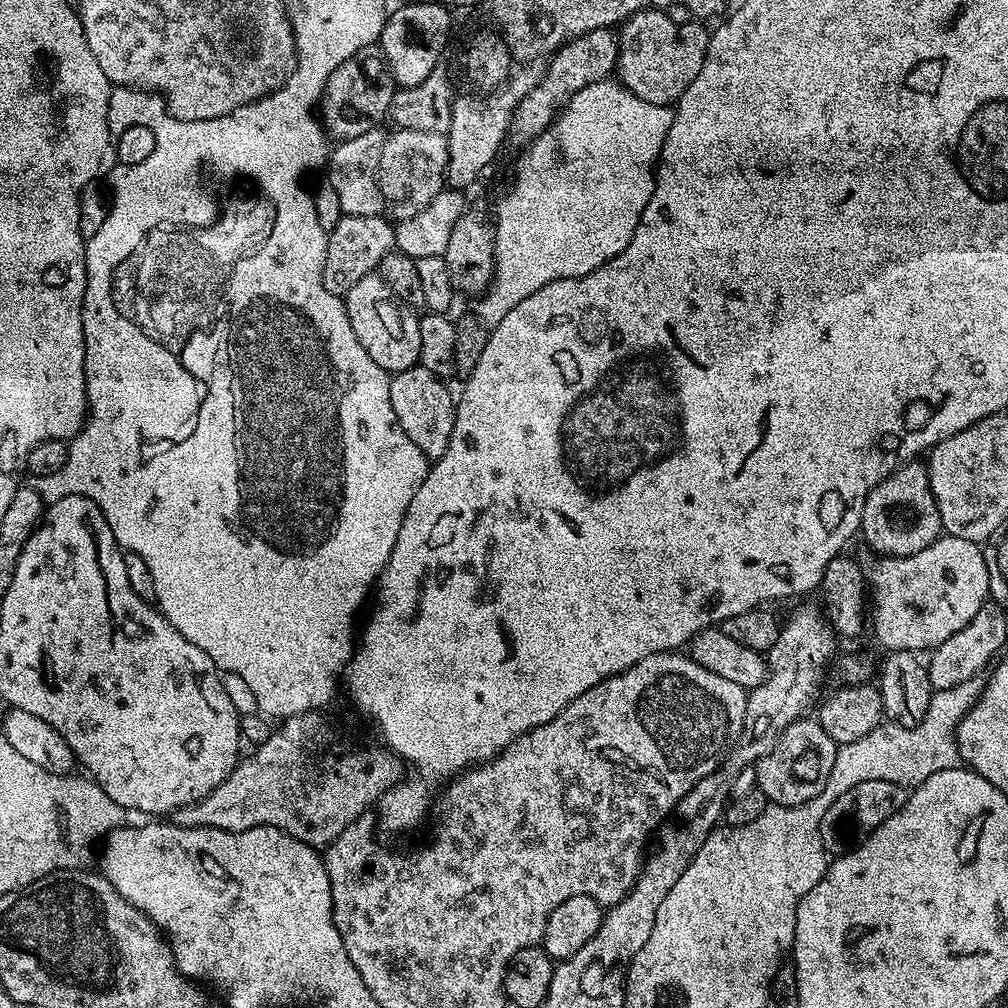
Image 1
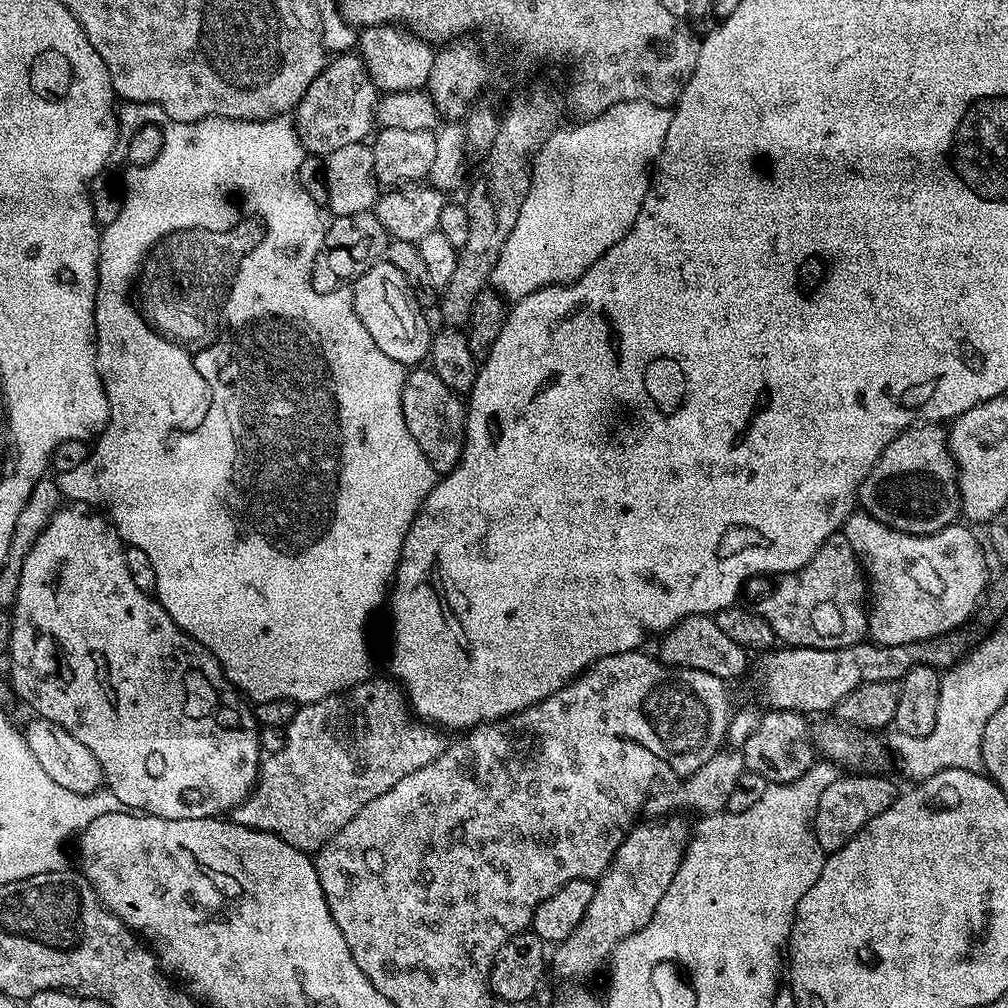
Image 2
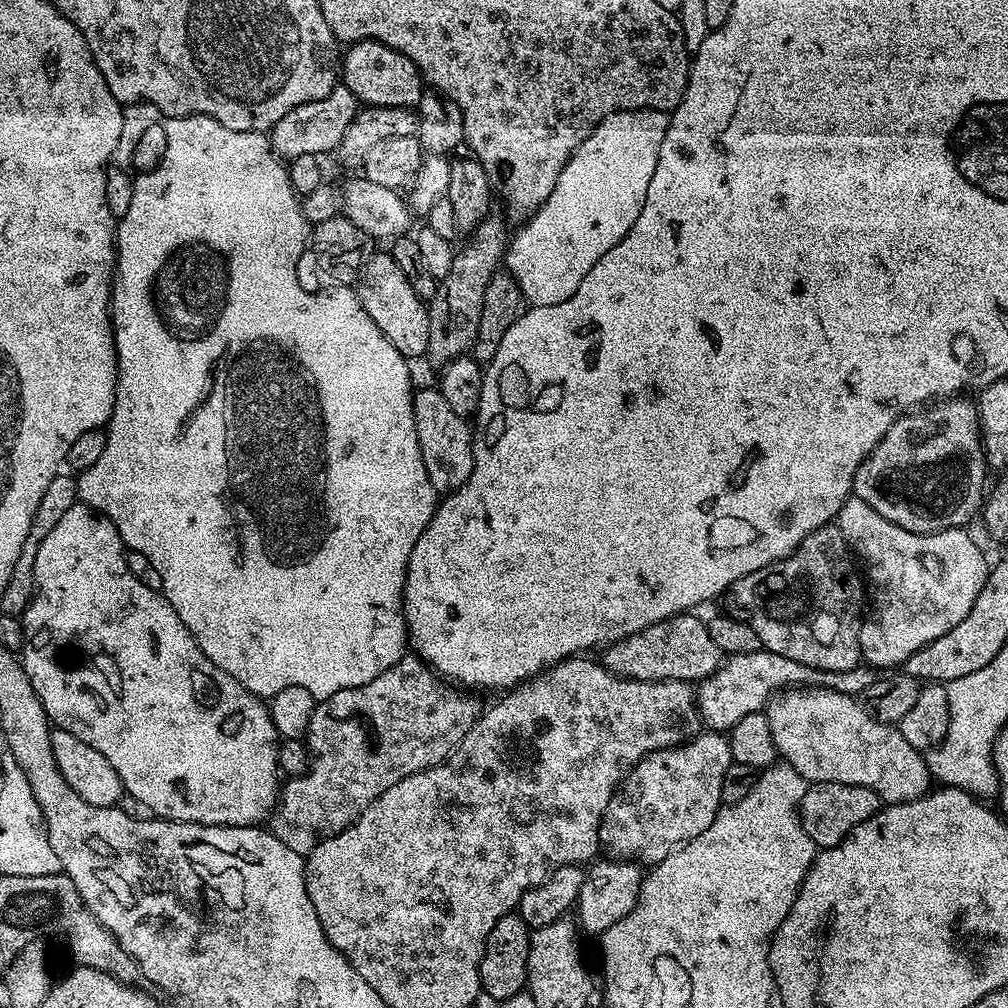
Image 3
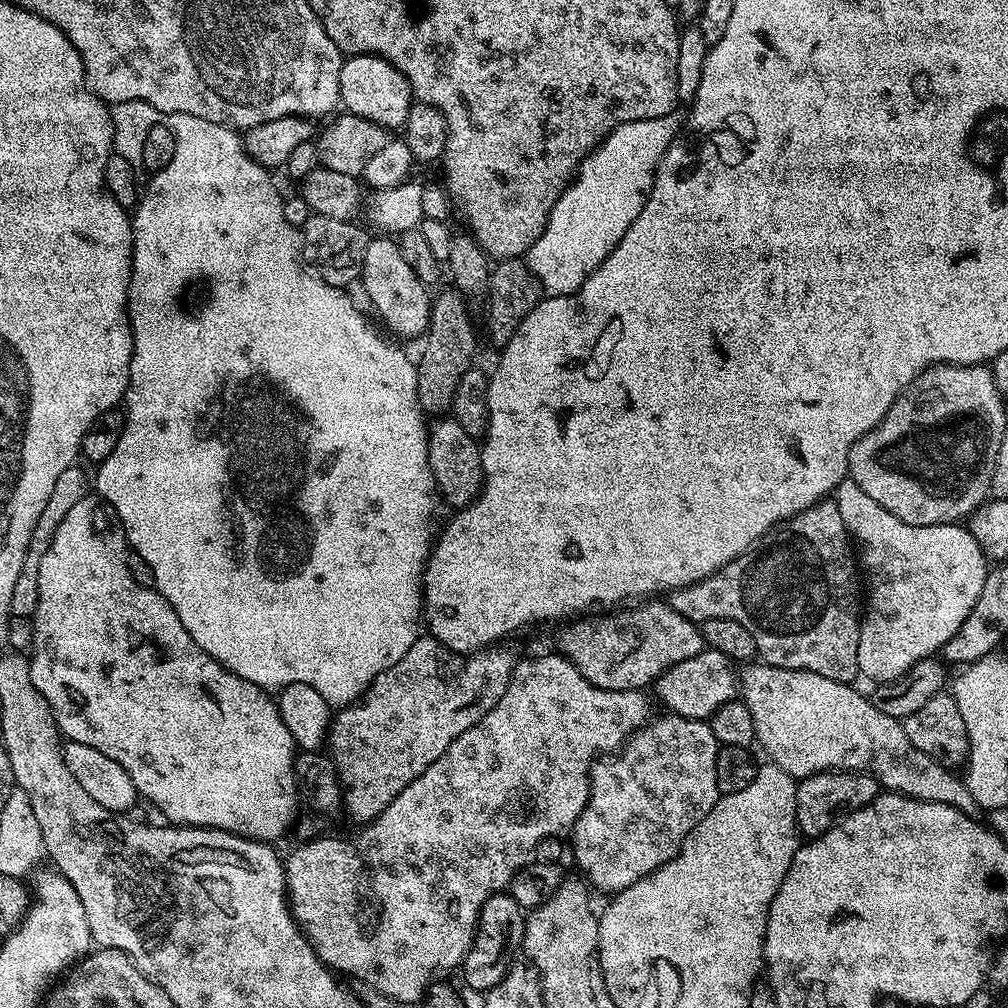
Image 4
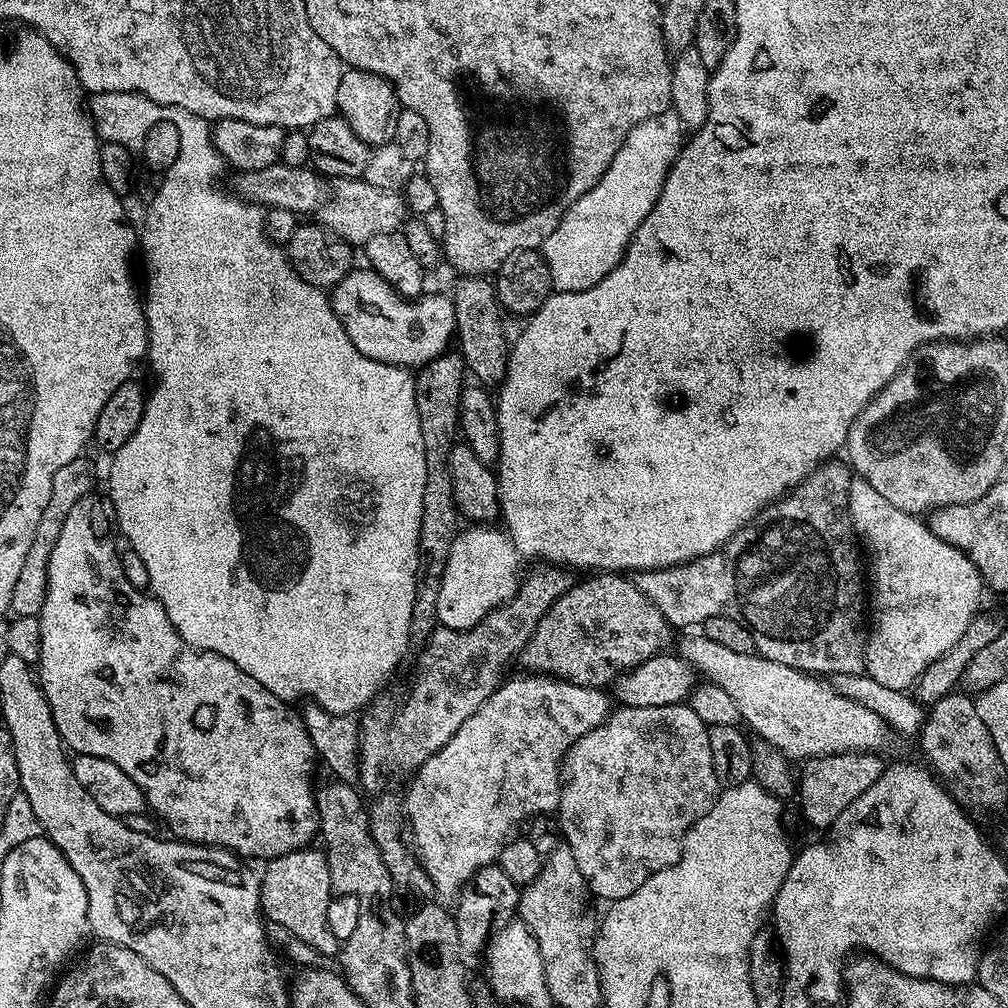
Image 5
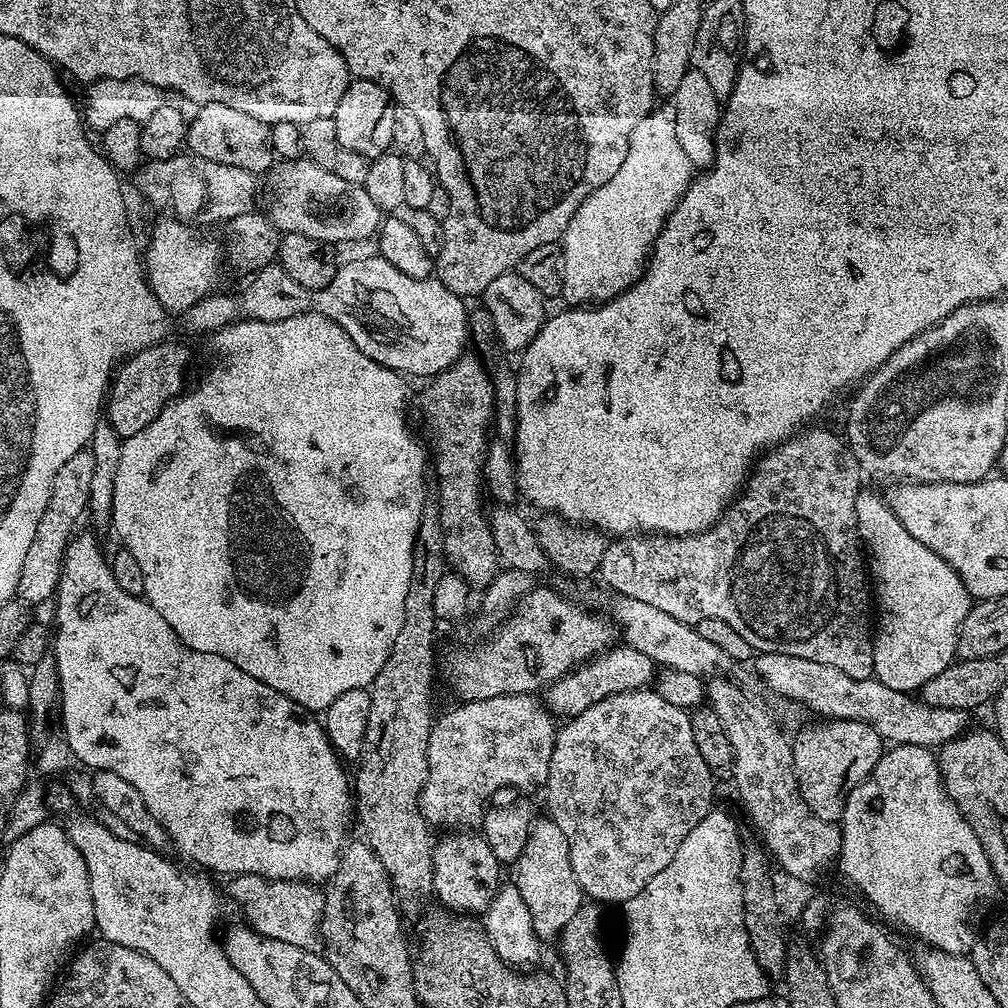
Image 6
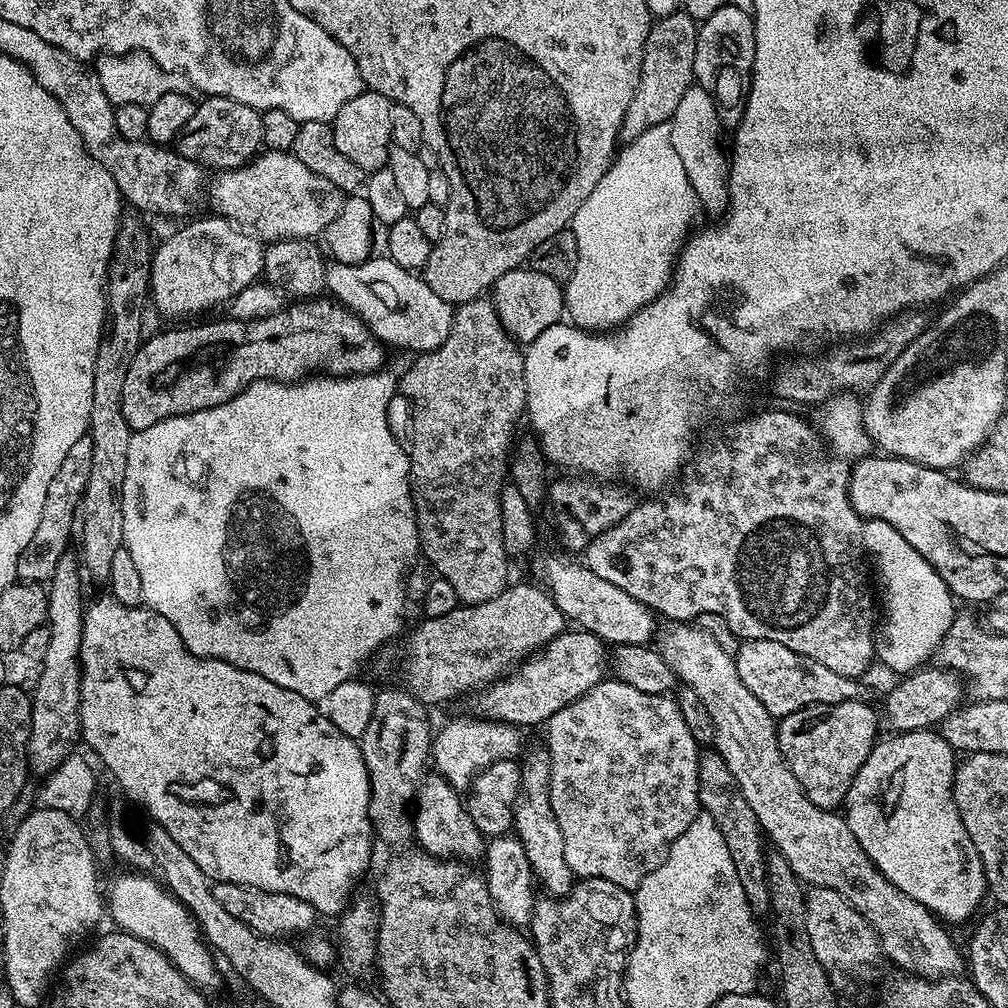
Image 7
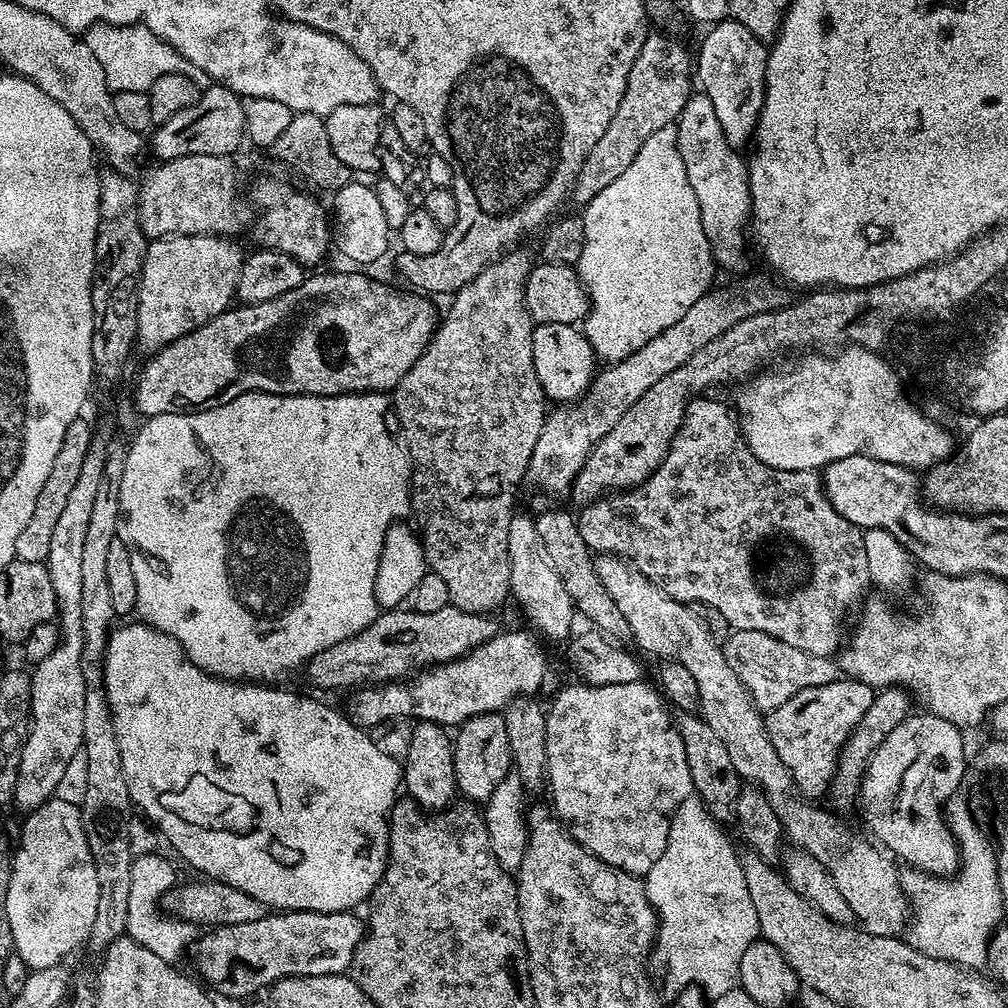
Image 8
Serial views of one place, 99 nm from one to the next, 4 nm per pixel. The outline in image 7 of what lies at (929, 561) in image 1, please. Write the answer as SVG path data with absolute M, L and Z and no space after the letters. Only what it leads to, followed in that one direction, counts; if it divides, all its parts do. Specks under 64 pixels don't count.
M865 519L862 542L871 567L872 564L876 567L874 584L878 589L878 604L879 607L880 604L884 607L884 621L881 624L879 621L878 631L875 633L875 659L879 663L881 660L890 671L900 672L896 674L915 672L916 669L925 667L935 657L936 651L940 649L940 643L947 638L952 621L958 615L957 601L946 586L946 582L942 582L938 570L934 570L934 566L930 566L930 562L926 562L926 558L922 558L922 554L918 554L918 550L914 550L914 546L910 546L910 542L906 542L906 538L902 538L902 534L898 534L898 530L890 526L890 522Z

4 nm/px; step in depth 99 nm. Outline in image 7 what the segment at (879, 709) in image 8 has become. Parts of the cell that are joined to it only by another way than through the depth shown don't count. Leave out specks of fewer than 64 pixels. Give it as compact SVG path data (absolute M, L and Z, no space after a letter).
M925 666L907 673L888 692L882 708L882 720L892 727L893 733L918 732L938 726L950 713L961 707L963 696L966 696L966 684L960 673L949 668Z

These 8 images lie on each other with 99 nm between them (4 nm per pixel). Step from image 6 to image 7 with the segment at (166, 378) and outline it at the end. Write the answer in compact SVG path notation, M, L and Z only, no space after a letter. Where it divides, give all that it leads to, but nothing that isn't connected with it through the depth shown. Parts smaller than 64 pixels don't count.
M304 298L257 320L223 318L197 328L172 328L157 336L149 335L141 343L138 354L134 354L130 370L126 370L126 382L122 385L122 418L126 418L133 432L137 432L154 426L154 422L162 422L167 416L190 414L233 400L243 388L259 380L299 382L313 374L365 376L381 371L385 367L385 345L349 308L335 299L324 299Z

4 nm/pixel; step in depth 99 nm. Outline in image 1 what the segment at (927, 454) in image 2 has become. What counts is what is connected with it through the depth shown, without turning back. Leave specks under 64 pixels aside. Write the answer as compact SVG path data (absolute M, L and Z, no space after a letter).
M905 462L870 489L862 510L859 535L864 536L873 553L881 556L909 556L918 550L926 550L926 546L940 539L940 511L923 463Z

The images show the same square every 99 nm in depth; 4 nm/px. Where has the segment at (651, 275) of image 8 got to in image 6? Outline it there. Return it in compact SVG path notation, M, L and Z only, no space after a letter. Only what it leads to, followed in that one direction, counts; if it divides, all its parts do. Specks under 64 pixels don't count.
M672 102L667 104L661 103L653 108L650 115L642 118L642 122L638 122L638 127L634 129L632 141L628 147L626 154L626 162L622 162L622 167L614 174L614 178L610 178L610 182L606 182L606 186L598 186L598 190L594 190L594 194L590 194L586 198L586 202L582 202L582 206L578 206L578 210L574 214L574 218L570 218L570 222L566 226L562 237L562 255L564 257L564 265L562 266L562 286L560 292L564 296L565 305L568 306L588 306L593 302L603 302L612 300L619 292L625 292L633 282L638 279L637 273L645 267L649 252L652 251L652 246L655 244L658 234L664 228L664 223L667 222L668 216L680 204L680 199L684 197L684 192L688 189L688 185L694 179L694 167L692 162L686 156L685 151L681 149L681 144L678 143L676 134L674 134L675 122L675 106Z

